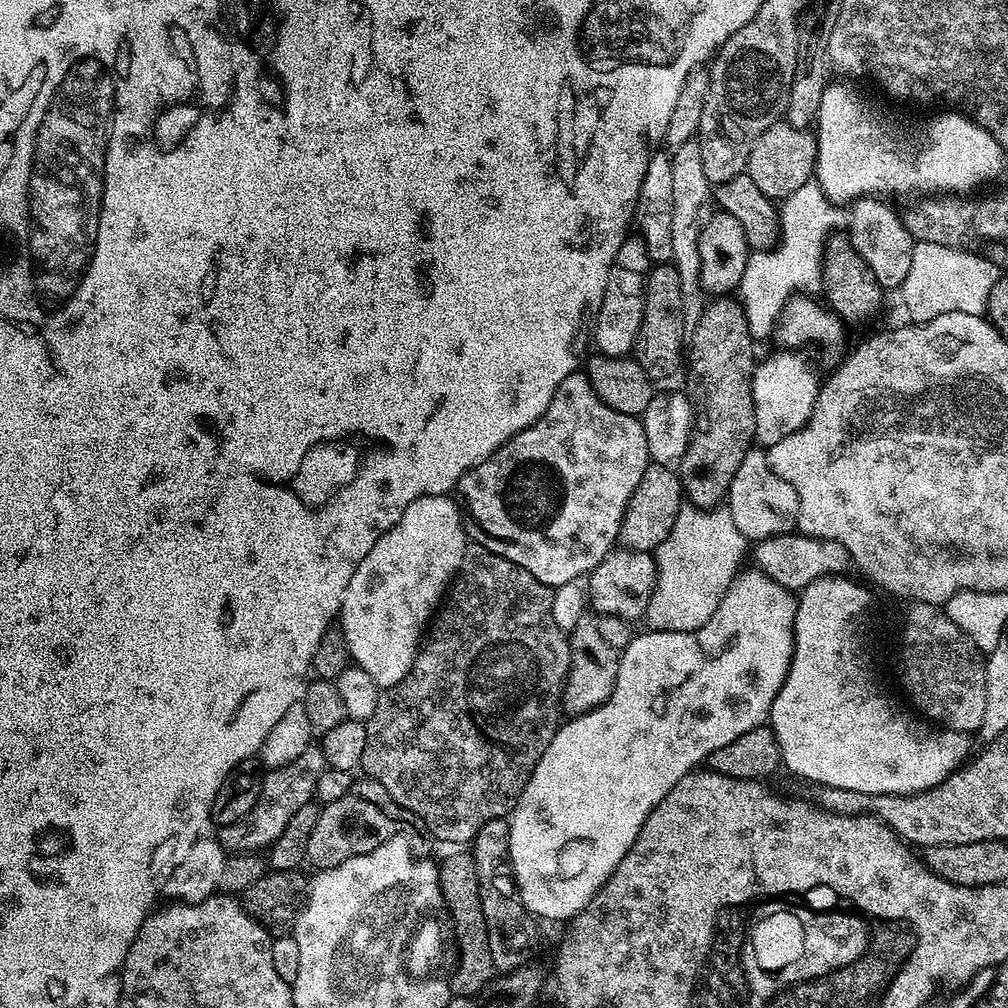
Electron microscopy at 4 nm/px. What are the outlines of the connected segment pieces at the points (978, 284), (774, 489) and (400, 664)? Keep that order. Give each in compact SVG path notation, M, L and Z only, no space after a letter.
M915 241L910 270L898 289L899 295L904 295L904 308L908 311L909 321L925 324L930 322L930 318L938 318L938 314L951 312L975 316L984 316L987 313L990 290L1000 279L1002 272L989 259L982 260L973 254L970 250Z
M753 446L749 448L746 458L742 458L742 466L738 466L734 482L730 482L726 507L745 541L759 542L775 536L787 536L796 528L798 494L794 494L794 486L790 486L790 482L774 474L768 465L767 451L763 447Z
M451 495L423 496L406 506L400 521L386 530L378 542L374 542L374 550L370 550L370 554L362 558L358 570L354 570L354 578L350 578L342 598L338 625L344 631L351 663L366 670L366 674L374 678L381 690L402 682L402 678L406 678L412 669L416 653L425 639L426 629L460 571L469 543L459 503Z

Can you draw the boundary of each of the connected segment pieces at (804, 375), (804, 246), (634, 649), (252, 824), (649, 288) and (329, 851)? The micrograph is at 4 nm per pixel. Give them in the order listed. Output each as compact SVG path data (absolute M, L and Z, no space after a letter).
M776 350L769 360L761 359L754 369L757 377L764 376L764 380L756 378L752 382L752 397L756 403L756 440L761 445L777 444L782 442L782 438L786 438L786 434L802 430L802 426L806 426L806 422L812 417L812 411L816 409L816 398L822 384L819 379L816 381L816 372L808 365L804 354L800 350Z
M808 181L790 194L779 207L780 238L774 248L749 253L746 270L738 289L740 305L747 318L747 326L756 320L760 328L775 329L785 303L799 294L815 295L823 287L824 247L831 232L849 224L849 211L833 204L825 192Z
M759 570L741 571L726 590L718 610L697 632L653 632L633 635L632 640L620 652L618 678L610 698L601 708L587 712L582 716L571 717L556 729L550 746L546 746L546 754L534 766L534 774L530 774L530 782L526 782L526 790L518 798L516 807L510 813L510 862L512 873L516 875L516 884L520 887L520 897L533 917L545 916L548 920L567 922L576 916L591 902L596 891L610 878L610 874L622 862L622 858L634 846L642 826L649 814L654 810L666 794L689 772L695 772L707 761L714 750L722 750L722 746L730 746L734 738L742 738L750 730L761 727L771 717L774 698L778 690L782 690L782 682L786 682L786 674L792 661L792 631L796 617L797 597L784 589L769 576Z
M313 746L306 749L294 762L265 771L264 789L258 802L254 802L254 810L250 810L246 818L233 824L225 824L219 829L218 839L225 853L259 853L261 850L271 849L272 845L280 839L282 830L290 826L290 818L294 818L294 814L298 814L302 806L313 803L318 780L328 769L323 747Z
M671 262L658 264L649 272L644 287L642 326L638 330L634 358L642 366L642 370L646 370L646 374L652 381L660 382L667 376L674 375L679 368L681 371L685 352L686 325L682 306L682 282L678 282L678 270L675 264Z
M360 778L353 783L350 792L338 798L338 802L321 807L314 834L310 834L307 863L317 864L315 867L320 870L334 868L358 854L372 852L387 840L407 838L415 842L420 832L422 836L424 831L423 822L413 812L398 806L398 802L390 798L390 794L377 780Z

